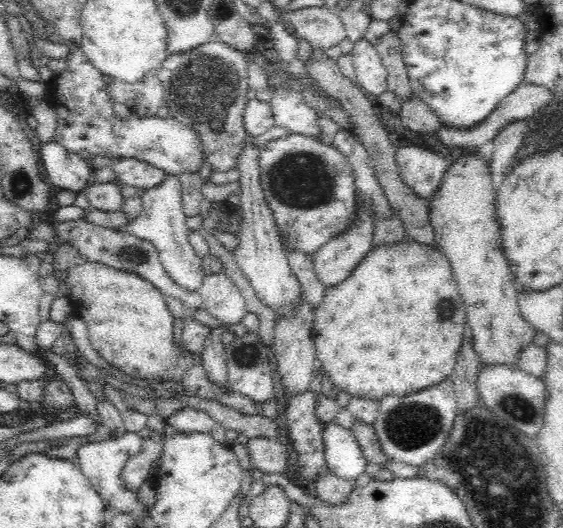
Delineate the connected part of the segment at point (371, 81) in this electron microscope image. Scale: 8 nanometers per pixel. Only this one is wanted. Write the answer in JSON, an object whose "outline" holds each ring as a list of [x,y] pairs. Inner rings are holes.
{"outline":[[[366,38],[359,39],[349,54],[355,69],[354,82],[366,94],[381,96],[388,90],[388,72],[375,45]]]}

